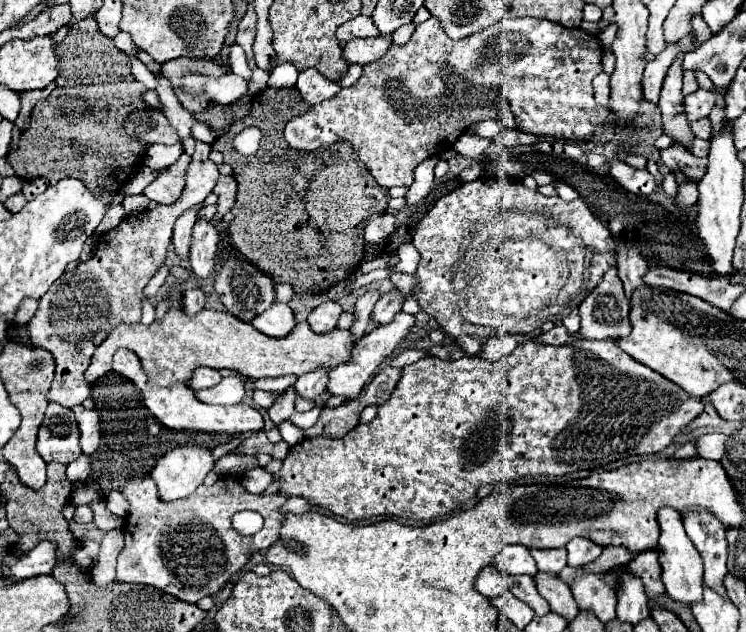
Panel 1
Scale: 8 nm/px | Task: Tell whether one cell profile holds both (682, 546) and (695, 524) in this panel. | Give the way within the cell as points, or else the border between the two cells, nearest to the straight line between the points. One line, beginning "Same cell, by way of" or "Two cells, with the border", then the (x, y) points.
Two cells, with the border (680, 511), (686, 533), (700, 554), (703, 563), (703, 584)

